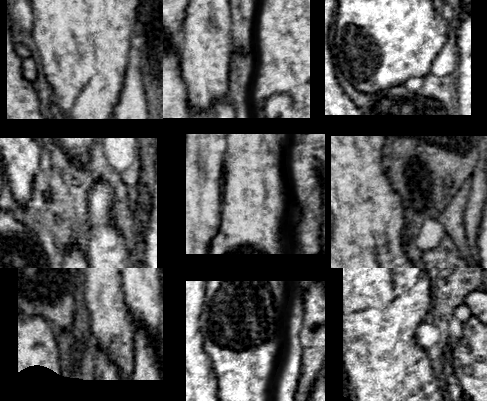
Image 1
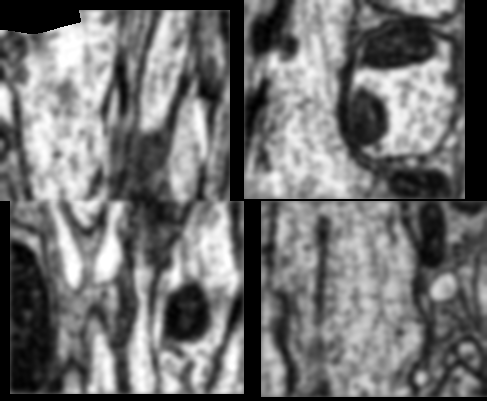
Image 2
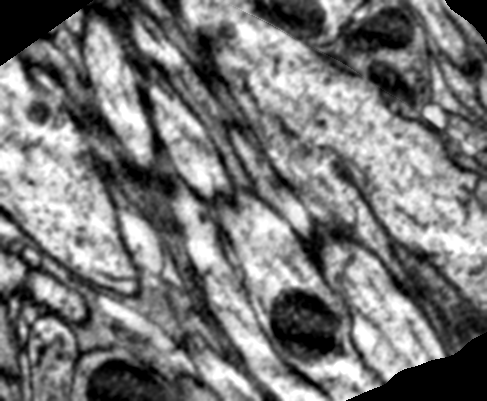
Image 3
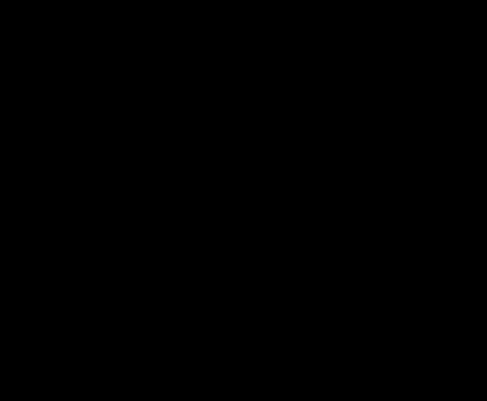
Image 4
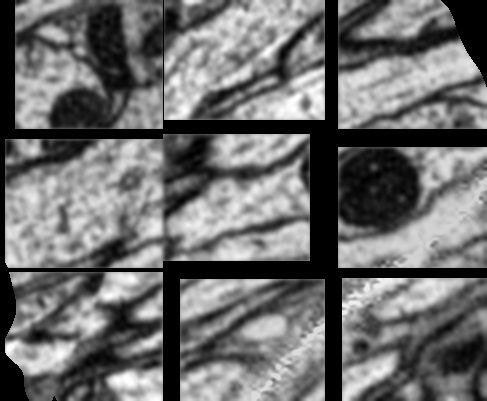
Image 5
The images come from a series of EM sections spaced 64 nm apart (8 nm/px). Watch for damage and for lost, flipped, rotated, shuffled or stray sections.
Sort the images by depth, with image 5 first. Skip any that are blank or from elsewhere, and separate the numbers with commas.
5, 1, 3, 2

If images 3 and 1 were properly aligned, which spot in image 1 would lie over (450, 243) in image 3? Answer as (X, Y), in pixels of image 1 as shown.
(360, 312)

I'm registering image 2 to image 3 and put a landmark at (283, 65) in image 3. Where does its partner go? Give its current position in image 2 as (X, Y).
(308, 106)

